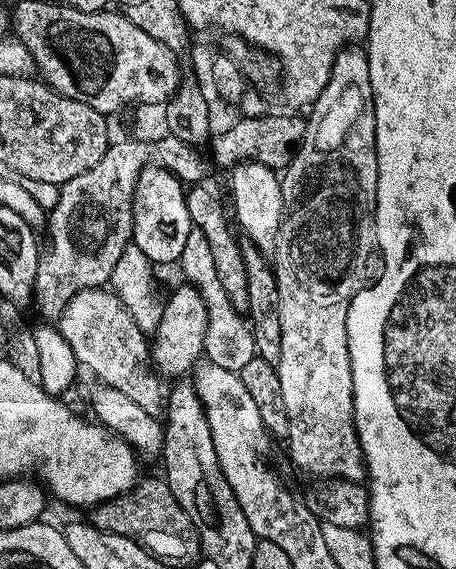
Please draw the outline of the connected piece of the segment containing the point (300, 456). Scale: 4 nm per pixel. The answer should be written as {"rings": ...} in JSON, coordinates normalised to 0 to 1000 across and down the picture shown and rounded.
{"rings":[[[757,84],[741,91],[732,112],[724,120],[724,141],[715,141],[715,155],[682,181],[671,200],[667,244],[649,262],[640,286],[625,292],[614,313],[618,330],[618,394],[610,394],[610,422],[592,448],[592,459],[605,478],[610,499],[610,562],[618,569],[618,626],[603,638],[610,670],[618,678],[618,694],[627,710],[627,729],[634,733],[634,763],[627,772],[632,798],[640,812],[667,833],[686,833],[686,842],[768,840],[789,844],[800,838],[803,821],[798,796],[789,786],[789,768],[781,757],[776,738],[776,661],[768,647],[768,612],[759,591],[759,555],[776,520],[796,510],[807,489],[807,459],[827,438],[825,422],[825,343],[833,337],[833,297],[825,272],[825,199],[820,197],[820,162],[811,148],[811,112],[807,97],[789,84]]]}

